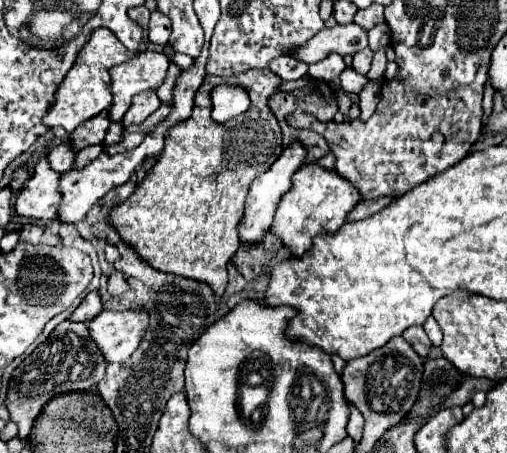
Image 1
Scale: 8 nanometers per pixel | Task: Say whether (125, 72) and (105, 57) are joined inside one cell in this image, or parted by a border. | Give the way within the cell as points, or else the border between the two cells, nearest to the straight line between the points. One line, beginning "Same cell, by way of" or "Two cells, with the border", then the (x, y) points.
Two cells, with the border (107, 110), (112, 105), (113, 99), (110, 89), (111, 79), (109, 72), (112, 70), (112, 67), (125, 63), (129, 58), (132, 58), (135, 52)

